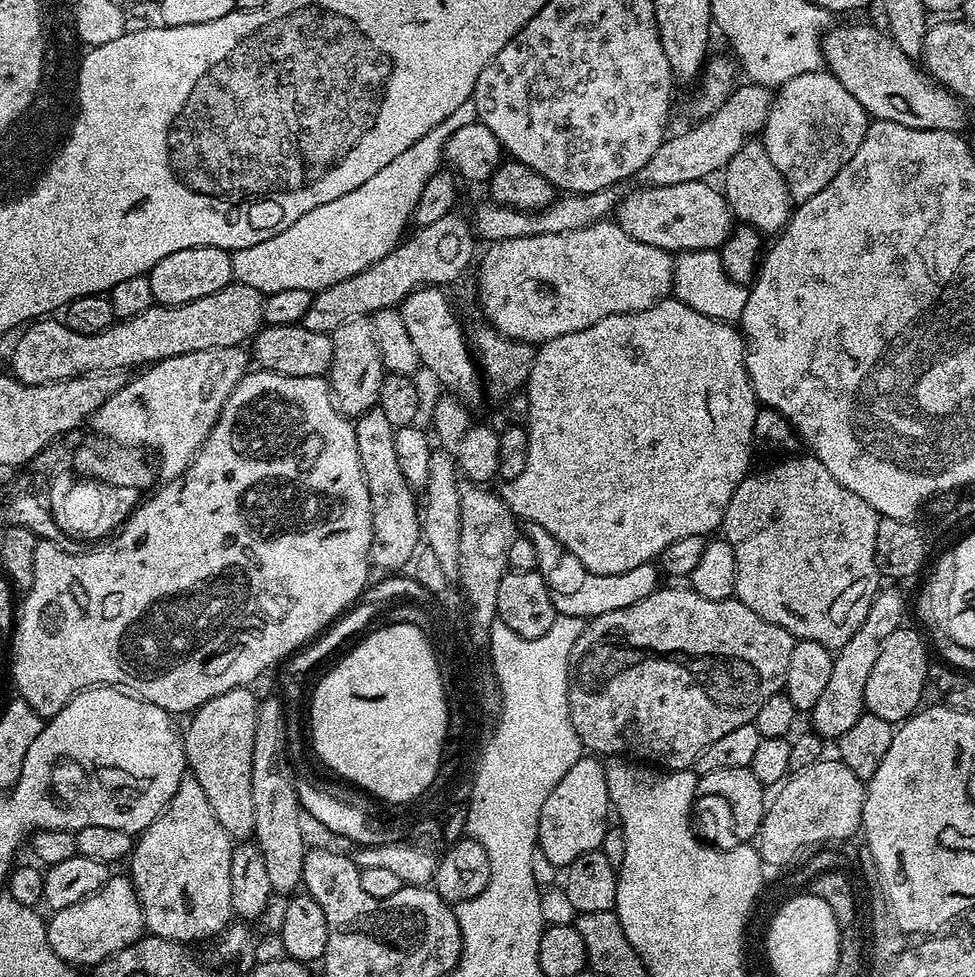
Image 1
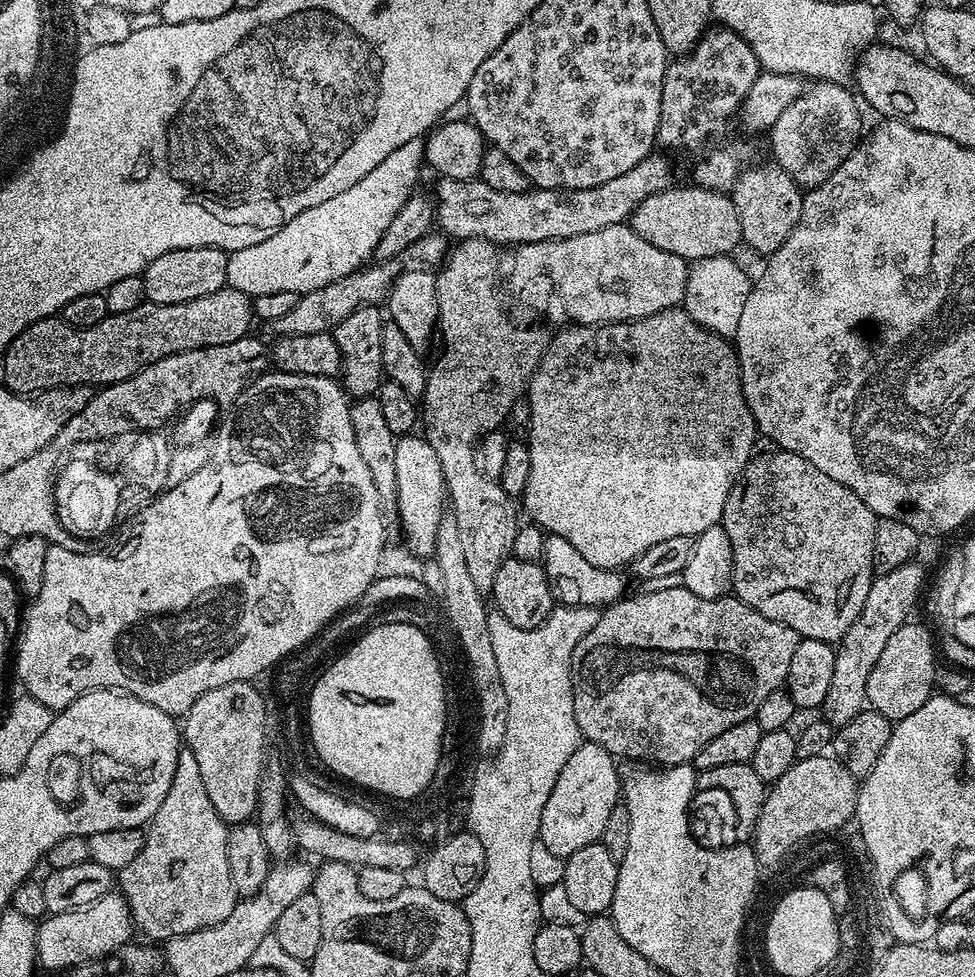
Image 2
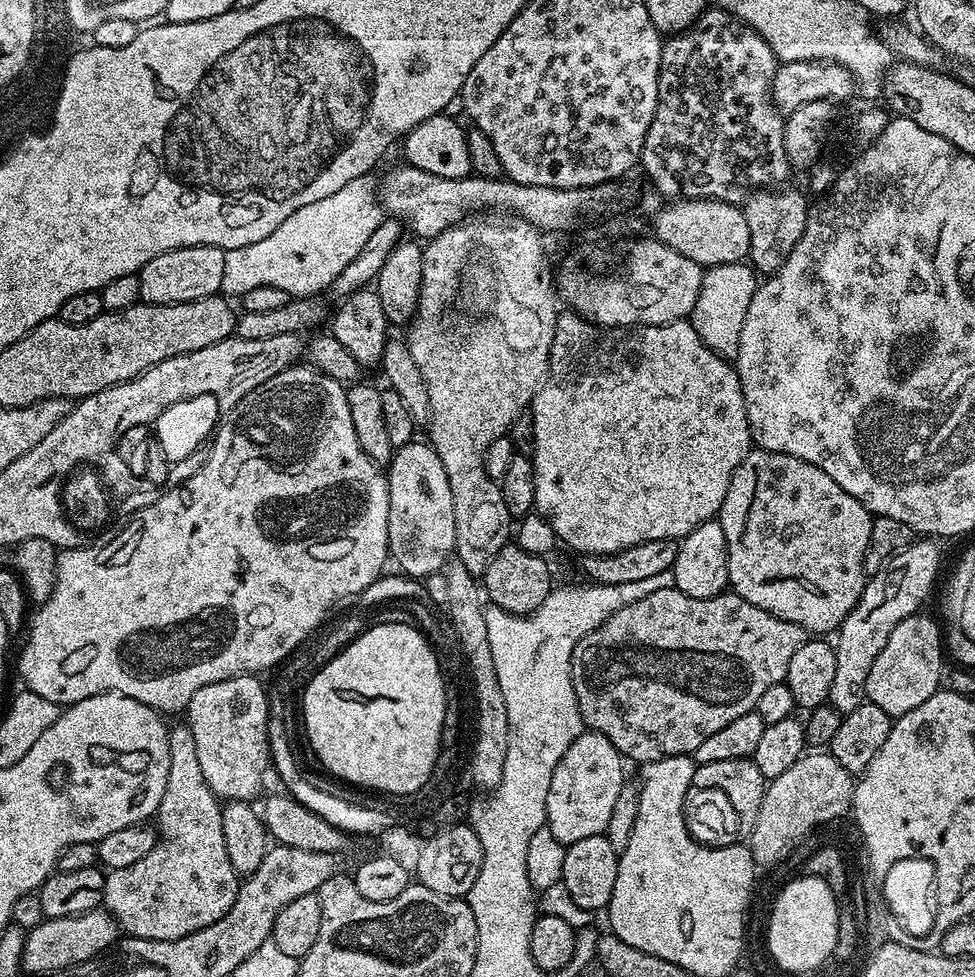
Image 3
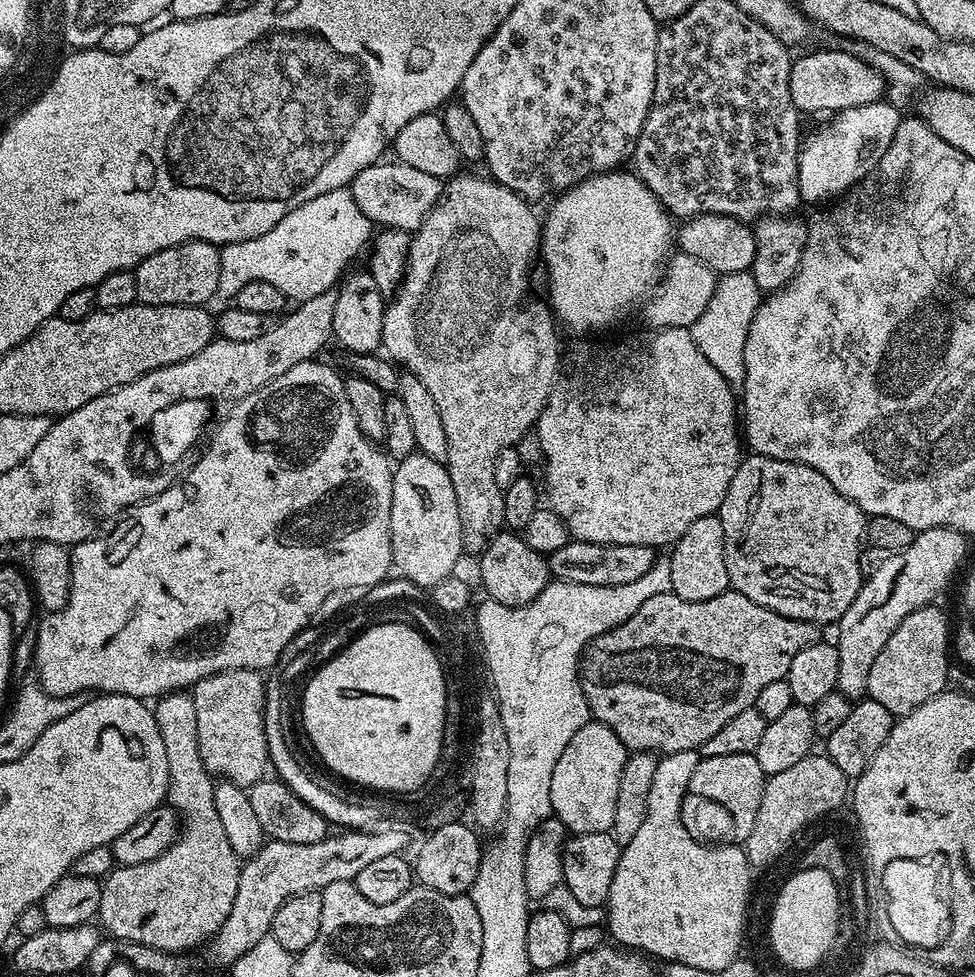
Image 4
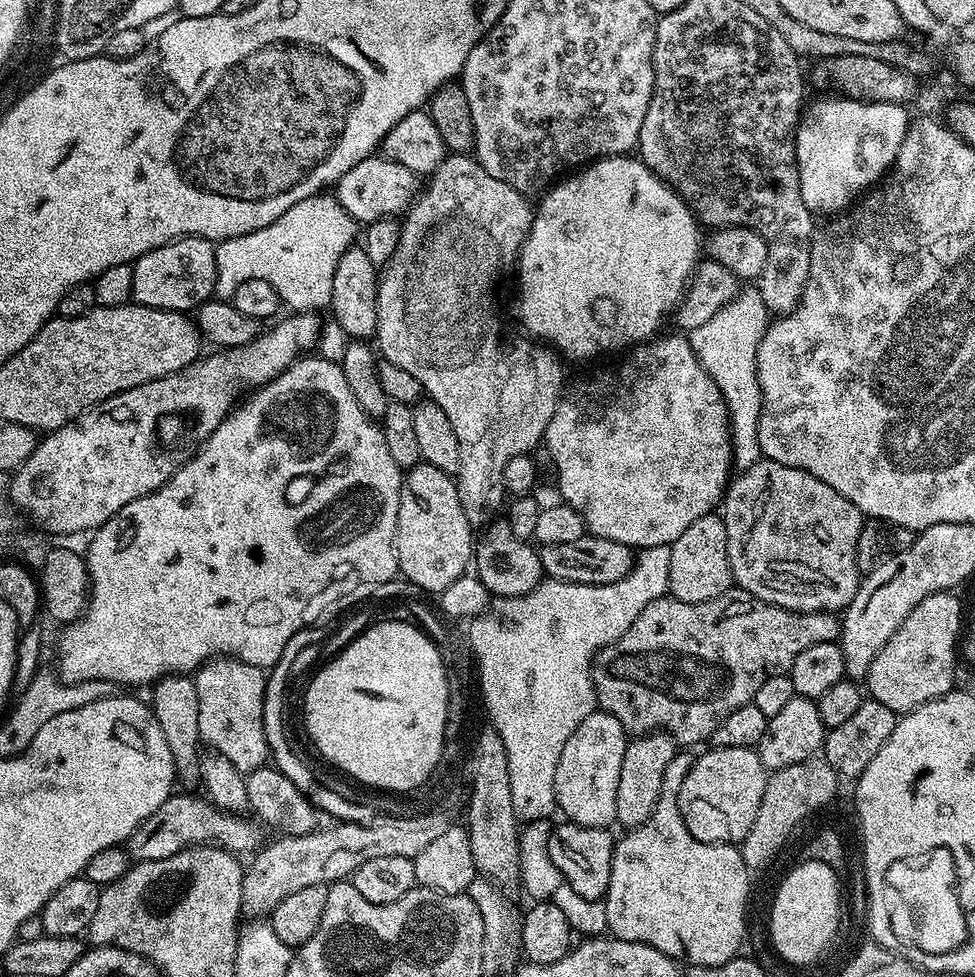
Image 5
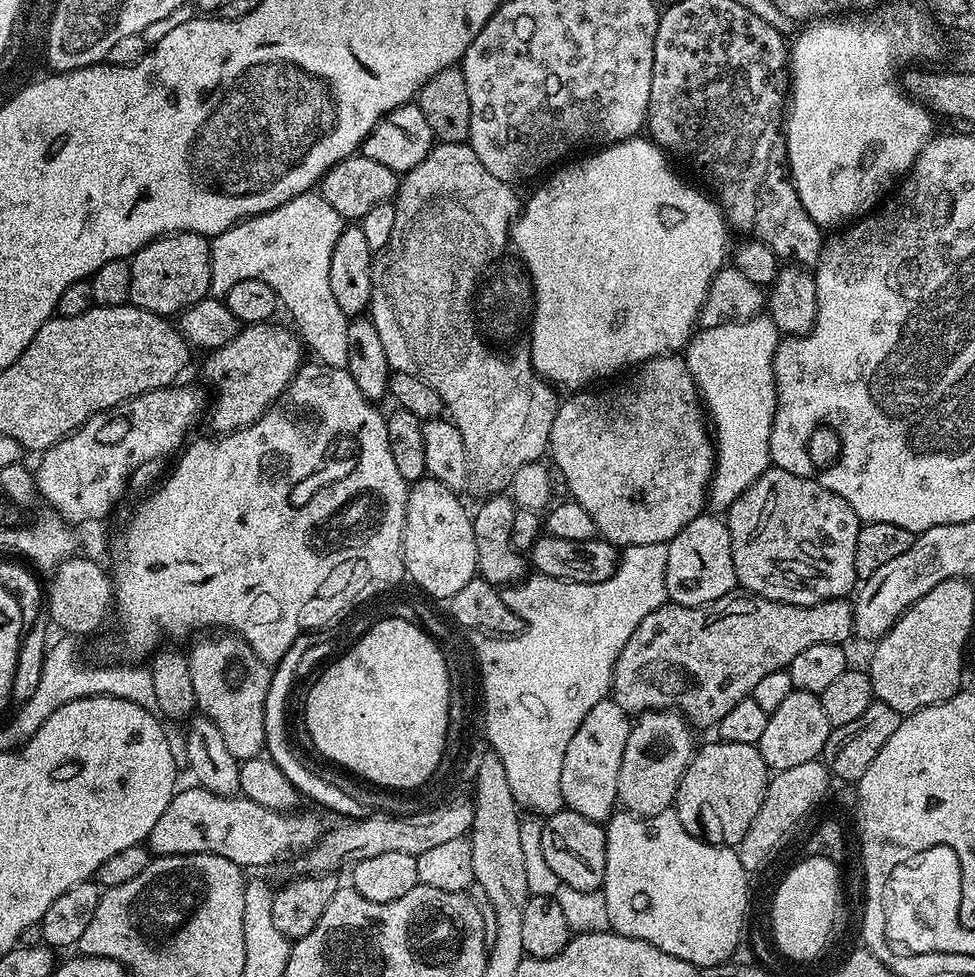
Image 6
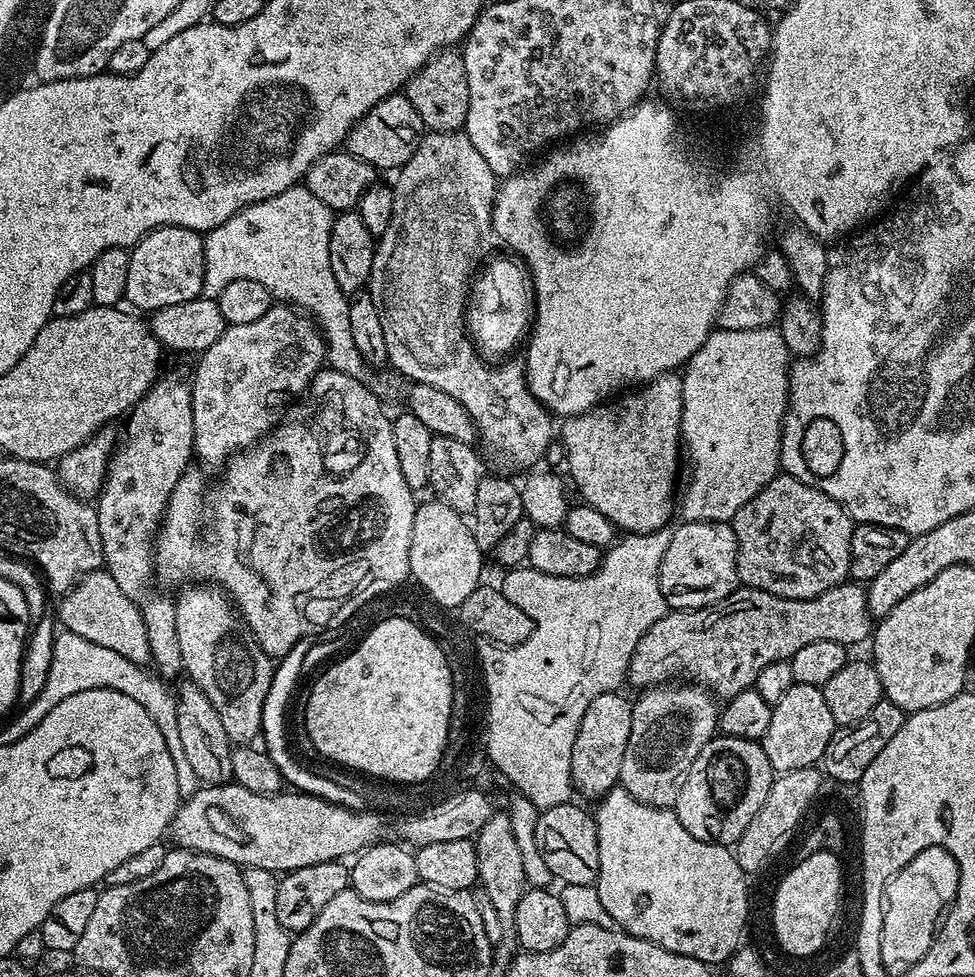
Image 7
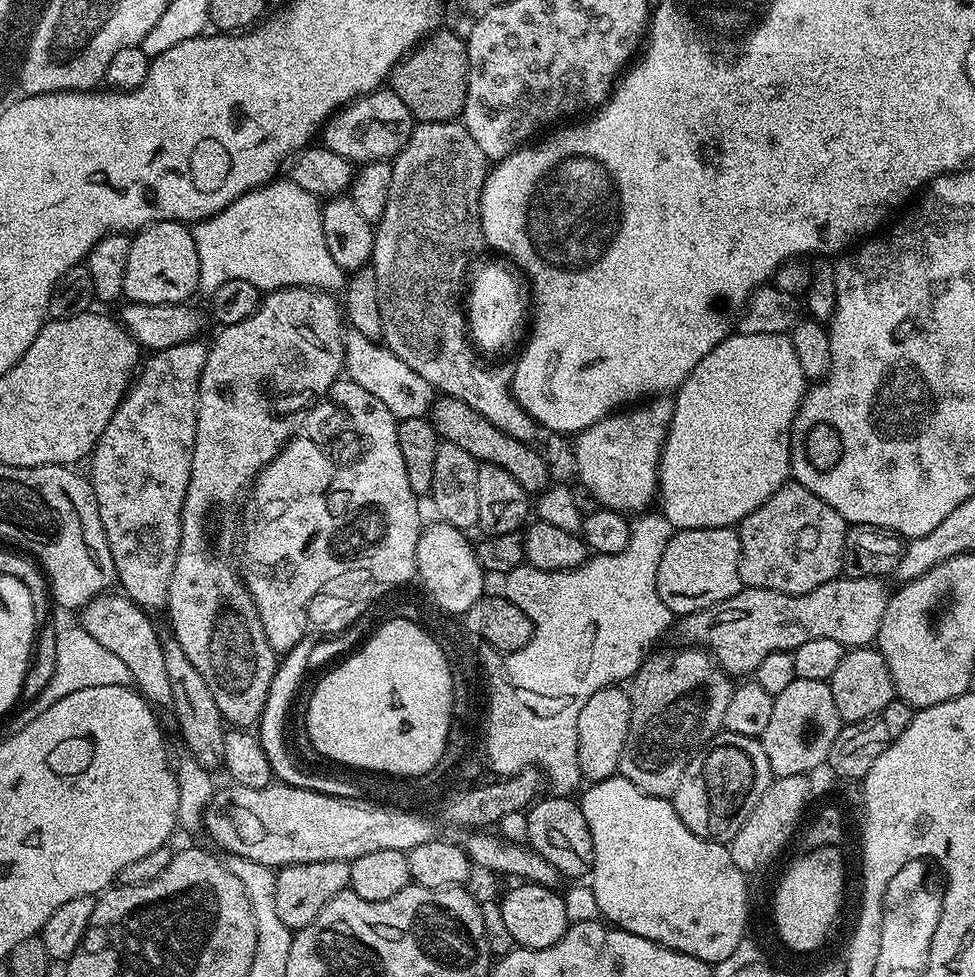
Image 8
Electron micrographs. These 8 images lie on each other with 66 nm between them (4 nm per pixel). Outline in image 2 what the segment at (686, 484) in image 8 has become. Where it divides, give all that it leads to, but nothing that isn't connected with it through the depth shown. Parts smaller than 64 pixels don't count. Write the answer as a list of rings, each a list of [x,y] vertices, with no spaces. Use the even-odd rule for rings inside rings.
[[[726,255],[691,261],[682,305],[688,316],[698,322],[698,326],[725,338],[735,337],[744,303],[746,298],[750,298],[754,283],[753,277],[748,277],[732,259],[731,255]]]

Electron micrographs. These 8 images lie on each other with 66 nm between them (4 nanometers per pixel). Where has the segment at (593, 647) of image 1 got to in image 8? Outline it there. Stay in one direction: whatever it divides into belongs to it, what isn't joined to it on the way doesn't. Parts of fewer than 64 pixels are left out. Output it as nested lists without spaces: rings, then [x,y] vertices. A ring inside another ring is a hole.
[[[837,578],[810,590],[806,594],[786,594],[774,590],[741,587],[734,598],[726,598],[709,608],[697,612],[689,612],[679,617],[680,636],[685,645],[699,646],[707,650],[712,659],[732,678],[744,678],[755,673],[758,662],[775,652],[795,652],[798,646],[811,642],[814,638],[831,638],[833,642],[844,645],[845,649],[862,648],[871,645],[878,634],[878,626],[882,626],[882,614],[886,614],[886,606],[890,595],[884,589],[885,581],[880,578]]]

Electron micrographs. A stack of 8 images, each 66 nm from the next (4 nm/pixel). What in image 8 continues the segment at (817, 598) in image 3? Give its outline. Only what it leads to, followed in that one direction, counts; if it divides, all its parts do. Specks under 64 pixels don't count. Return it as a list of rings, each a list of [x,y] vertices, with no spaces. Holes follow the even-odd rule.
[[[795,482],[783,484],[738,525],[741,585],[793,596],[837,579],[844,567],[844,539],[848,530],[842,514],[822,502],[818,494]]]

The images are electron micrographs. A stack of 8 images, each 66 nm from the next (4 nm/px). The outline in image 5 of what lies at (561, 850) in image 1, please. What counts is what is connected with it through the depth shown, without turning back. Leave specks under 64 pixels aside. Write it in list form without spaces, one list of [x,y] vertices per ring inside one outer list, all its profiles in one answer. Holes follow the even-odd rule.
[[[595,711],[586,718],[570,738],[566,738],[566,746],[562,746],[562,754],[558,757],[558,766],[554,770],[554,794],[559,815],[565,821],[578,826],[591,828],[608,828],[616,824],[618,810],[618,774],[622,774],[622,758],[630,743],[629,733],[625,732],[622,722],[609,712]]]

